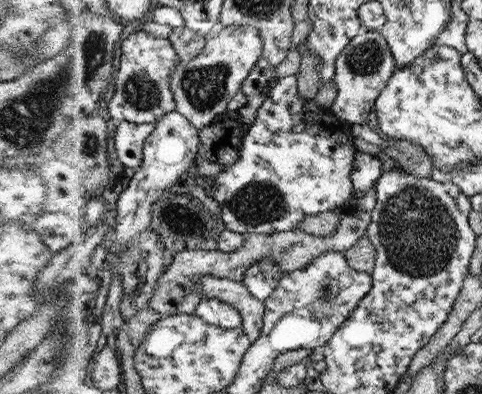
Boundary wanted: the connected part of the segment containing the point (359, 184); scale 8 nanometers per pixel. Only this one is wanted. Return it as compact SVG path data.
M356 151L356 162L352 171L354 195L365 195L375 187L387 166L388 161L382 157Z

